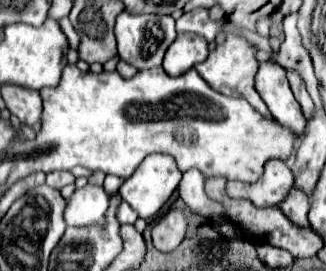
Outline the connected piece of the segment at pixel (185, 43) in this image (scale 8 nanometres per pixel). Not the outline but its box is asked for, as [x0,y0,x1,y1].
[162,35,206,75]

